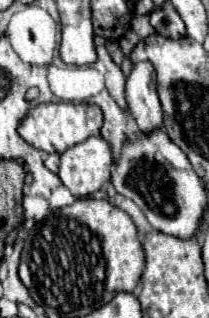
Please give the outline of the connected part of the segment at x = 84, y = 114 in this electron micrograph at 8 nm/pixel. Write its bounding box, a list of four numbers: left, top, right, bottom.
[18,102,102,154]

